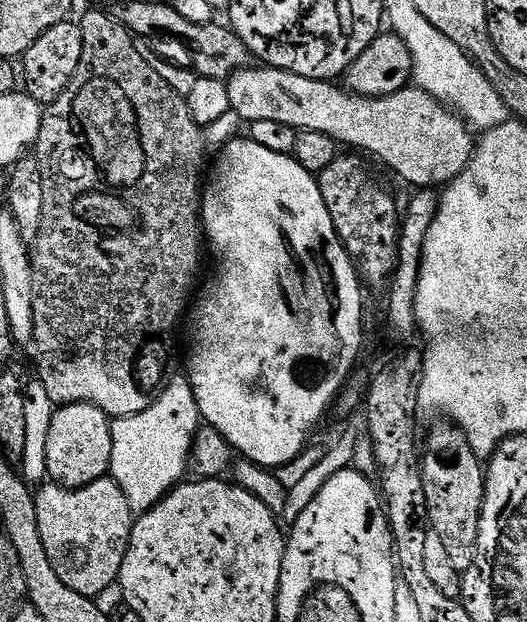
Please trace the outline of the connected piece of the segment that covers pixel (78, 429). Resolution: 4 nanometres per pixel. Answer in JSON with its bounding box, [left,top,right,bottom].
[44,402,112,490]

